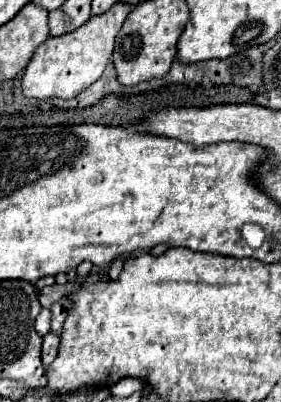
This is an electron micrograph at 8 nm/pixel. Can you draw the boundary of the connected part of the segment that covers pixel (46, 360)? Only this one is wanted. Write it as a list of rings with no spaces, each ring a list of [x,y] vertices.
[[[49,332],[43,338],[43,346],[41,346],[41,362],[43,362],[43,366],[49,366],[55,360],[57,350],[59,350],[59,336]]]

